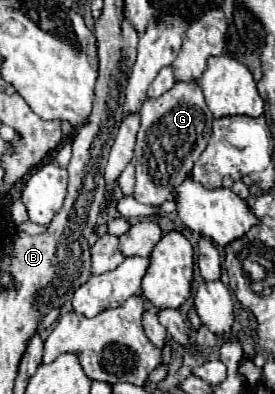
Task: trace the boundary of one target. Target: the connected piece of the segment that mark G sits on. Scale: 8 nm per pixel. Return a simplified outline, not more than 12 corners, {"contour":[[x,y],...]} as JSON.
{"contour":[[197,82],[141,108],[135,200],[171,200],[211,138]]}

